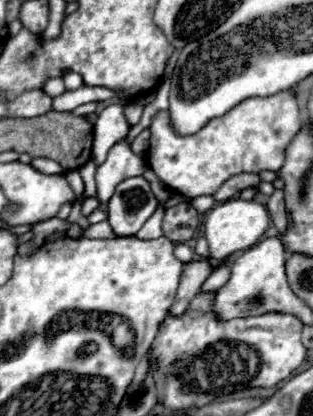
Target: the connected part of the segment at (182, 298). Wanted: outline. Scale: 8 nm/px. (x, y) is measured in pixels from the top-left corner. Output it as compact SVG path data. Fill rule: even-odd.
M201 258L201 260L191 260L191 262L185 262L183 264L183 274L181 274L181 282L179 282L179 288L177 288L177 296L175 296L175 302L169 310L169 314L175 314L179 316L189 300L199 294L199 288L203 286L203 282L211 276L211 272L215 270L215 266L207 260L207 258Z

